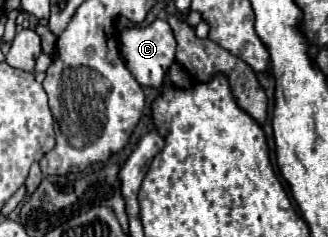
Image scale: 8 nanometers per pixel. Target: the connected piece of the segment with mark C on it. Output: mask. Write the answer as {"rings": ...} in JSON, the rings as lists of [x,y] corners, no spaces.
{"rings":[[[155,19],[149,27],[131,27],[125,29],[121,35],[121,57],[125,59],[127,69],[135,77],[141,87],[155,87],[161,89],[165,83],[165,71],[175,61],[175,35],[165,19]]]}

